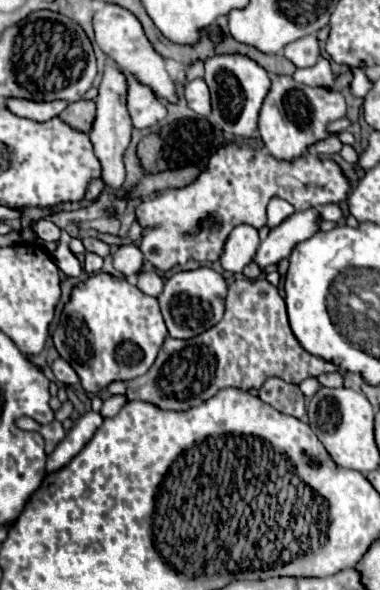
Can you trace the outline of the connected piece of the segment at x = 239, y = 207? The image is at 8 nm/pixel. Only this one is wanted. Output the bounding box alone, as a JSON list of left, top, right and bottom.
[79,144,348,272]

